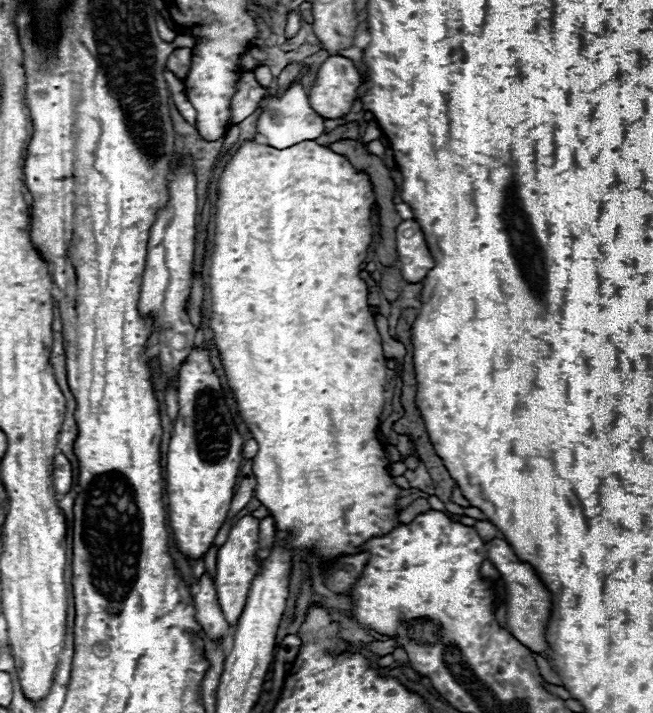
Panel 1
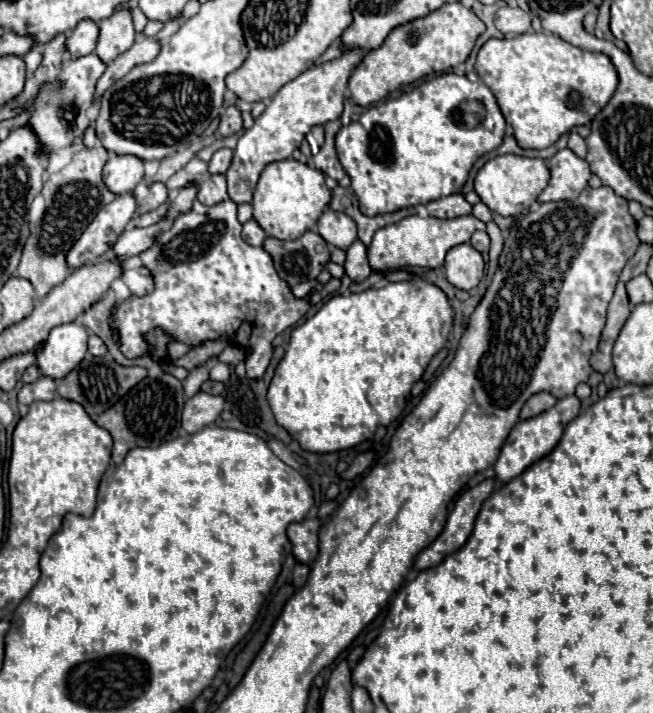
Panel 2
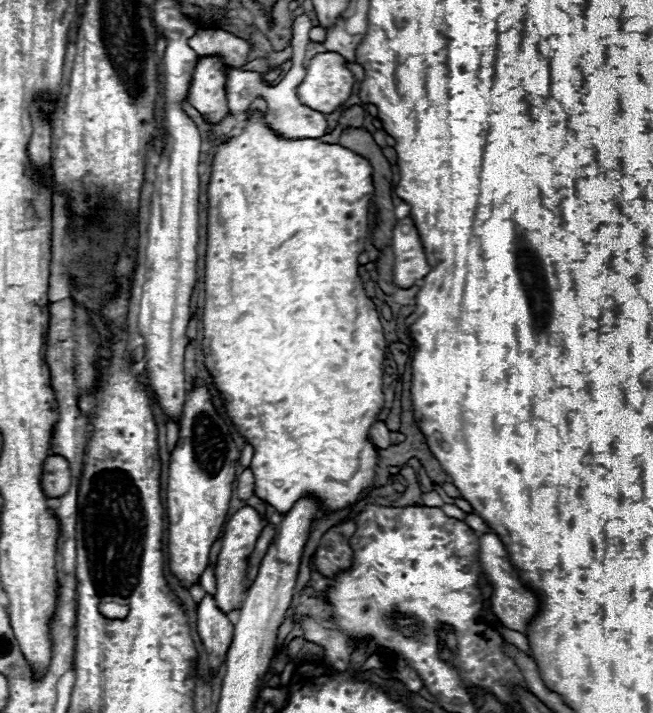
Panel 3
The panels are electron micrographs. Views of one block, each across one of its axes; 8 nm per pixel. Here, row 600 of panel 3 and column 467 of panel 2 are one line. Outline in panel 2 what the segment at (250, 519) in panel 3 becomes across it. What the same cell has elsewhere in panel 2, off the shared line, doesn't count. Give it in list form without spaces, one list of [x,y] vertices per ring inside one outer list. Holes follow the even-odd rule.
[[[418,214],[408,216],[400,222],[388,224],[376,230],[368,252],[368,262],[374,272],[398,270],[406,266],[422,266],[422,268],[440,268],[444,264],[444,256],[452,246],[464,244],[470,240],[474,230],[486,230],[486,224],[474,216],[440,220],[440,218],[420,218]]]

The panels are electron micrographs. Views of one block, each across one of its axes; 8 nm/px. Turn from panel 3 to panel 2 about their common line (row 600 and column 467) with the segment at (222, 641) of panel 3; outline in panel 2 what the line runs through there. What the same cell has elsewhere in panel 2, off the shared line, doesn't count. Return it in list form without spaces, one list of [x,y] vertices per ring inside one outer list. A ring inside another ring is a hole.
[[[450,194],[426,204],[430,216],[434,218],[458,218],[472,212],[472,204],[466,202],[464,194]]]

